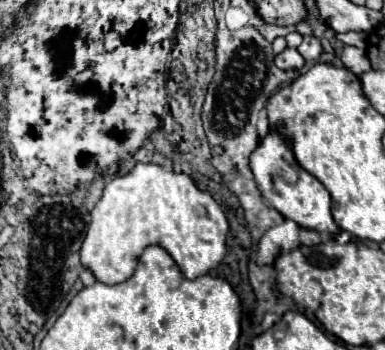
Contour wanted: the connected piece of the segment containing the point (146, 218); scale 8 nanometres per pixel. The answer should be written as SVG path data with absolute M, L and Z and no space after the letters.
M137 164L129 174L119 176L105 186L101 200L91 212L91 224L81 244L81 264L93 272L97 282L121 284L133 276L133 270L137 268L143 250L147 246L157 244L171 254L181 274L193 280L209 274L213 268L219 266L219 262L227 252L225 248L227 232L229 232L229 224L219 204L207 192L201 192L189 176L167 172L157 164Z

